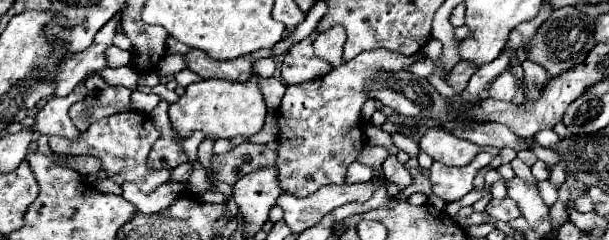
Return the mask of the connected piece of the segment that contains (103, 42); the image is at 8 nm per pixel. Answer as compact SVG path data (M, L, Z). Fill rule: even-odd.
M113 17L95 37L93 45L89 45L89 49L75 53L71 57L67 57L55 75L49 75L45 79L53 79L57 89L55 89L55 97L65 97L69 95L89 73L95 73L103 67L107 67L105 63L105 49L111 45L113 35L117 33L117 19Z

